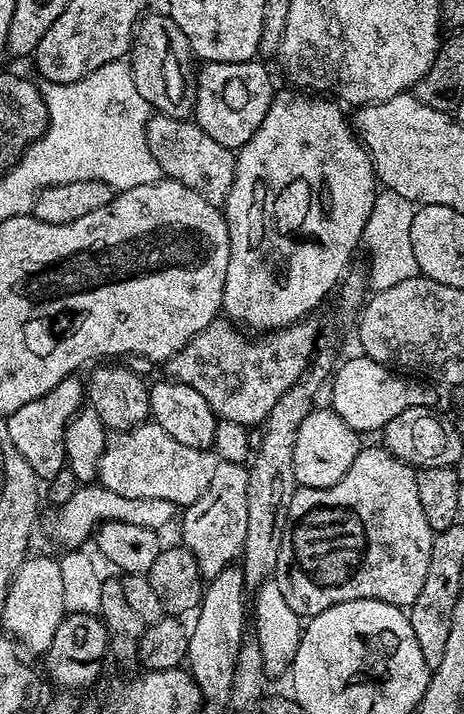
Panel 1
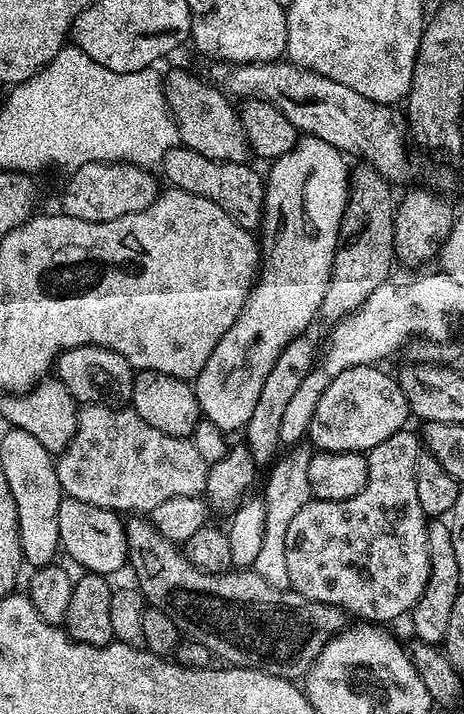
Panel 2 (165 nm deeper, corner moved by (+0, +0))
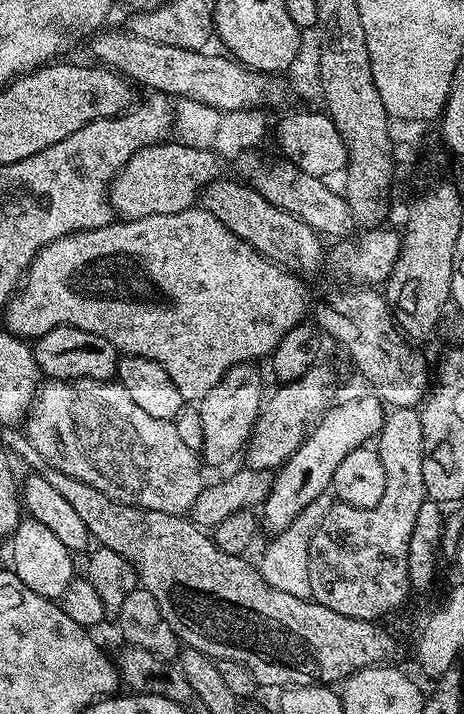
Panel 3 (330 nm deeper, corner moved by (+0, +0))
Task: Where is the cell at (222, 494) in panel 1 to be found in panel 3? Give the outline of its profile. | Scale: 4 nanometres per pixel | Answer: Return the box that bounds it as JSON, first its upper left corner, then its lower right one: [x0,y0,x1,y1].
[242,362,334,472]

